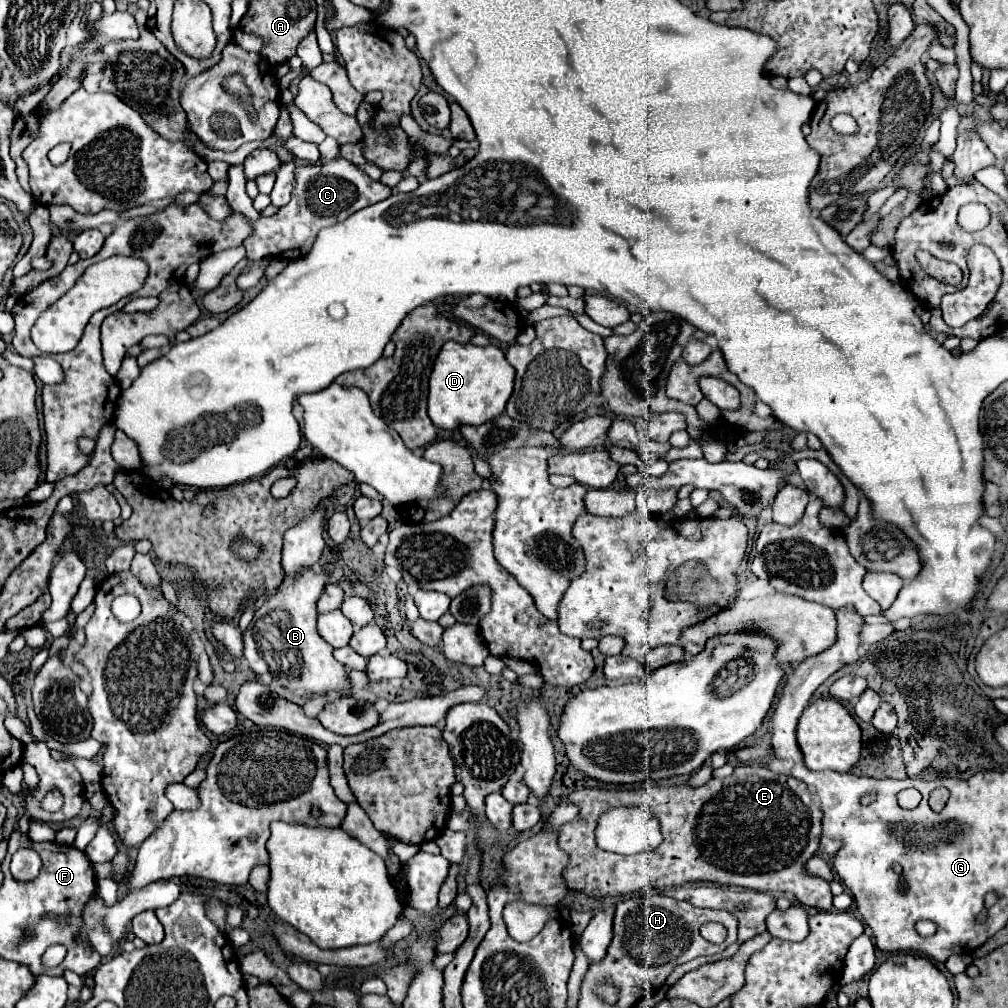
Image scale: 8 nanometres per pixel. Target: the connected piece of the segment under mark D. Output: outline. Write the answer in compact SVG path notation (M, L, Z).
M446 342L430 374L428 416L434 426L442 430L454 430L464 424L484 424L506 410L506 402L514 388L514 376L514 368L498 346Z

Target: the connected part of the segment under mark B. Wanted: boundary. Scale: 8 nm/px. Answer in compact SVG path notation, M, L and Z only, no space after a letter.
M300 568L294 576L286 576L284 582L280 584L278 596L272 596L270 600L266 600L266 604L262 604L256 612L254 618L244 634L244 658L248 660L250 668L256 674L270 674L272 678L278 678L282 682L282 686L290 688L290 690L304 690L308 694L330 694L342 688L348 688L348 670L344 664L340 664L334 658L334 648L318 634L316 630L316 620L318 620L318 610L316 610L316 602L320 598L320 594L324 592L328 582L328 572L322 568Z

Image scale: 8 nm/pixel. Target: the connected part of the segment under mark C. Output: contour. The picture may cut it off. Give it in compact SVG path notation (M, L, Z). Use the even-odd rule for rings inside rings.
M340 156L322 164L296 166L294 178L296 186L292 190L290 202L284 208L280 208L274 216L258 218L256 222L252 222L252 234L244 240L248 260L260 260L266 256L280 256L284 260L290 260L290 250L306 254L316 234L324 226L338 224L354 212L376 204L392 194L392 190L386 184L372 180L358 166L350 164L348 160L342 160Z

